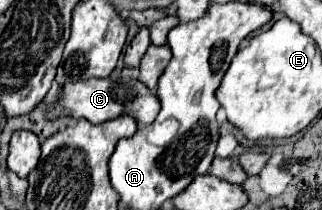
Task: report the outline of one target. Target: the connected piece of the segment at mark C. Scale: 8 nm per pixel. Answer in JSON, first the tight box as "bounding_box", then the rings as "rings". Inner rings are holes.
{"bounding_box":[46,79,160,127],"rings":[[[88,79],[88,81],[76,81],[76,83],[68,83],[64,87],[60,87],[58,99],[54,101],[54,105],[48,109],[46,119],[60,119],[60,117],[72,117],[72,119],[86,119],[92,125],[110,121],[112,117],[120,117],[120,115],[132,115],[140,127],[150,125],[154,121],[154,117],[160,111],[160,103],[156,99],[156,93],[150,91],[144,83],[136,81],[136,79]]]}

